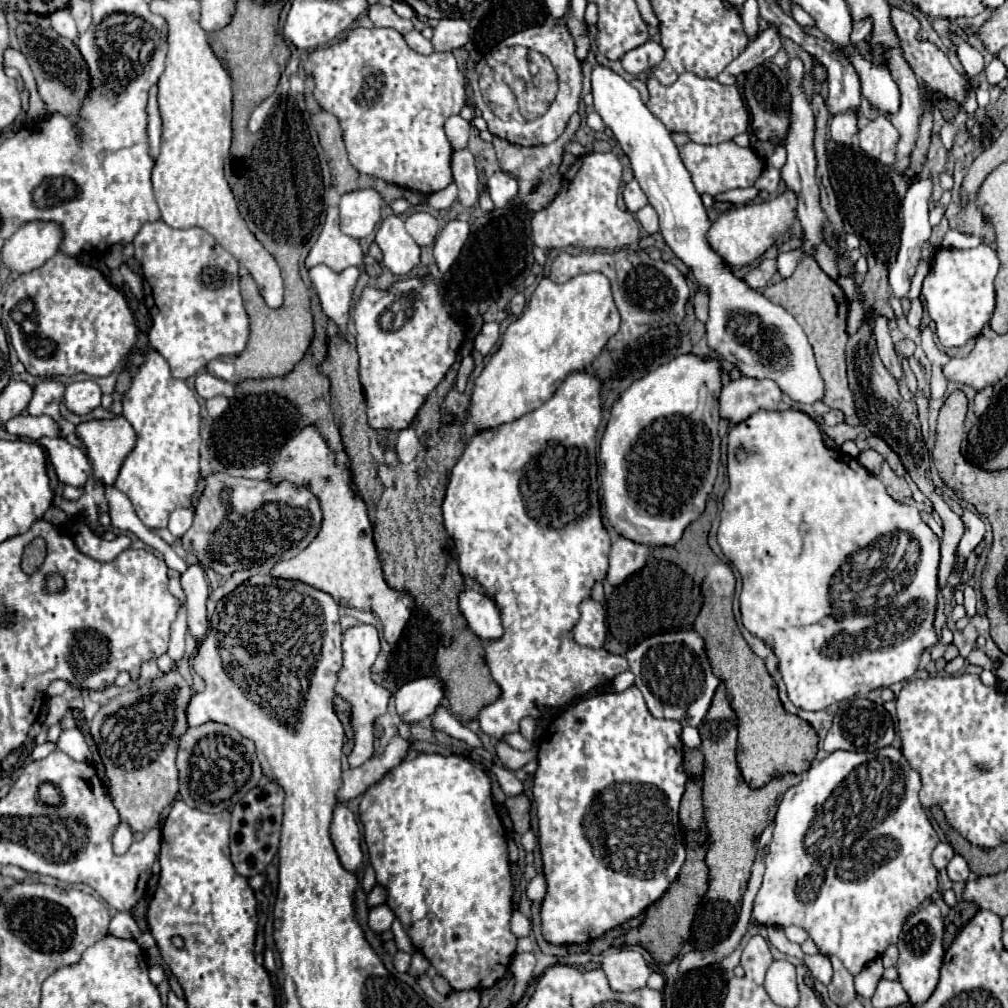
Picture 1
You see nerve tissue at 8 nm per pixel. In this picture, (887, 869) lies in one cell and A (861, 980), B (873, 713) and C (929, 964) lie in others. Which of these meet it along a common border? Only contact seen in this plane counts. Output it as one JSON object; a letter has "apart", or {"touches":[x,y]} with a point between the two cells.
{"A":{"touches":[867,964]},"B":{"touches":[860,751]},"C":{"touches":[904,922]}}

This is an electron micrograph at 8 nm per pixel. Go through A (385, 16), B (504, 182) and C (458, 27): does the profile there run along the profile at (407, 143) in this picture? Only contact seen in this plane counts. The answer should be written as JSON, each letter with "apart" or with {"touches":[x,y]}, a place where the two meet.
{"A":{"touches":[390,28]},"B":"apart","C":{"touches":[442,51]}}

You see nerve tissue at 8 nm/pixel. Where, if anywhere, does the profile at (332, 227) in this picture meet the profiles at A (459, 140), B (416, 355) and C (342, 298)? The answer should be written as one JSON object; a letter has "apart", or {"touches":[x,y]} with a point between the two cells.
{"A":"apart","B":"apart","C":{"touches":[334,270]}}

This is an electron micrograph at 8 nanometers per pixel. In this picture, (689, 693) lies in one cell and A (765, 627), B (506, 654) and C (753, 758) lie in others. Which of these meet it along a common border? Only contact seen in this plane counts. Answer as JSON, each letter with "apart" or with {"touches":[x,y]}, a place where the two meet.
{"A":"apart","B":{"touches":[627,661]},"C":{"touches":[706,654]}}

